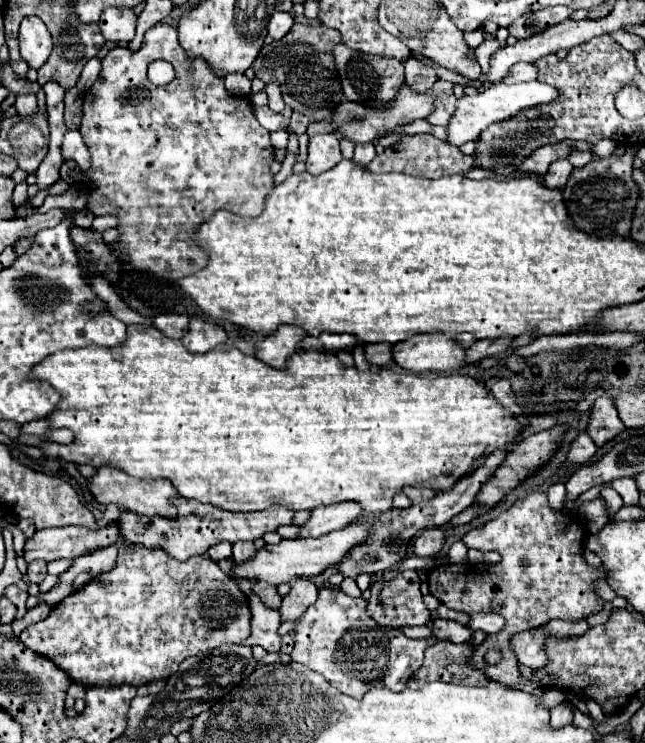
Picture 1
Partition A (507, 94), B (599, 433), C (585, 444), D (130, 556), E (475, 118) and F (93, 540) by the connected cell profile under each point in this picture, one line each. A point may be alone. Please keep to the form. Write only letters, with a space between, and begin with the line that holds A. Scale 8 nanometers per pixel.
A E
B
C
D
F

